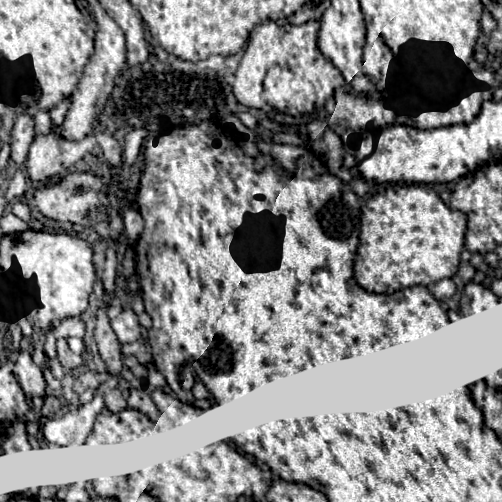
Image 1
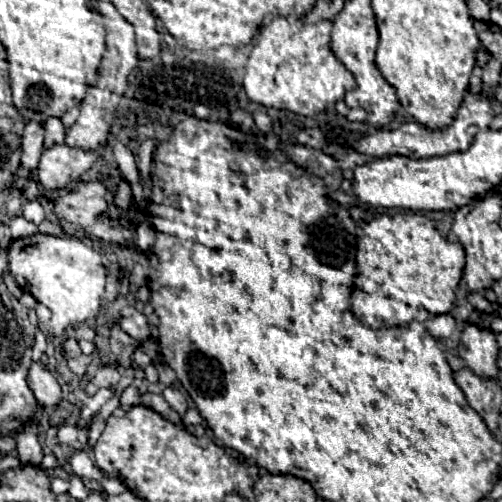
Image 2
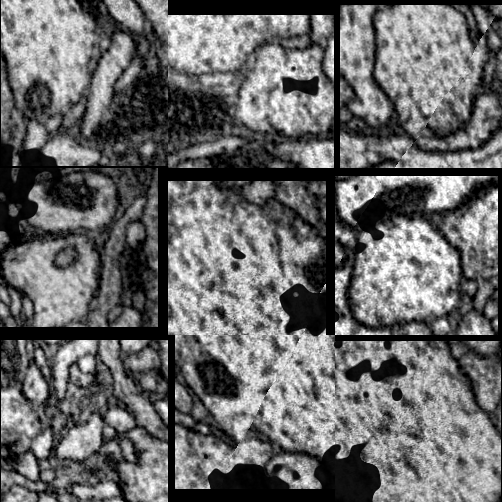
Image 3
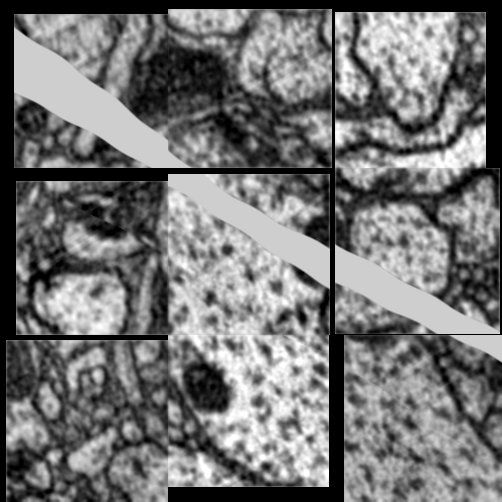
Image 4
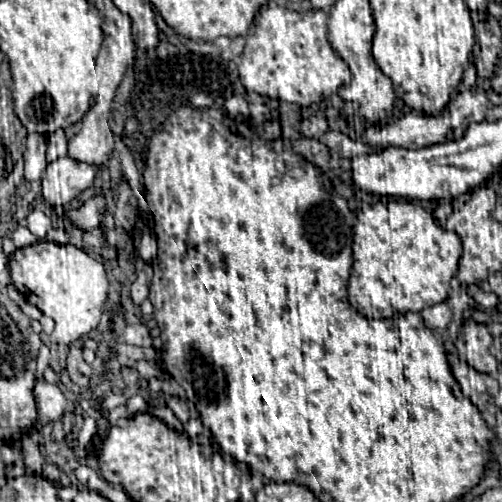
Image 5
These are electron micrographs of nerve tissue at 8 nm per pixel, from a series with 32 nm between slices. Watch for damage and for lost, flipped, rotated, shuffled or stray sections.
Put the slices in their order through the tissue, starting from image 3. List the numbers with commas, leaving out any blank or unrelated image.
3, 4, 1, 2, 5

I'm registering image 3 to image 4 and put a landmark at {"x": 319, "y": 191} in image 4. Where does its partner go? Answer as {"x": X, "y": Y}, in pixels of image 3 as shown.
{"x": 315, "y": 225}

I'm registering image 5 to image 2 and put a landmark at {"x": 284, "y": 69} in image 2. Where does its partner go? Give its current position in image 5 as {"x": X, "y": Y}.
{"x": 280, "y": 59}

